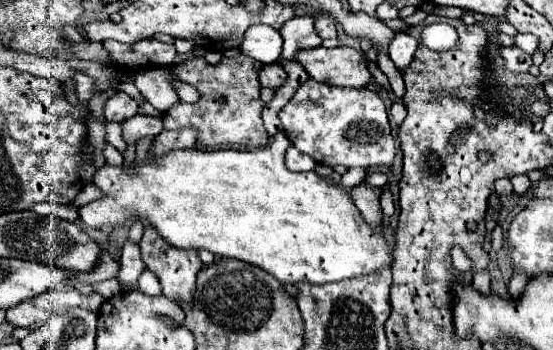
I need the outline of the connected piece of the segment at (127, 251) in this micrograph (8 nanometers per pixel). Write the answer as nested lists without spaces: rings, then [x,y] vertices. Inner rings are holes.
[[[125,241],[123,245],[123,253],[121,253],[121,261],[119,261],[121,269],[117,273],[117,279],[121,285],[129,285],[129,283],[137,283],[139,275],[143,273],[145,269],[145,263],[141,261],[141,255],[139,255],[139,245],[133,243],[133,241]]]

